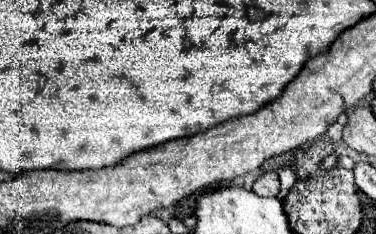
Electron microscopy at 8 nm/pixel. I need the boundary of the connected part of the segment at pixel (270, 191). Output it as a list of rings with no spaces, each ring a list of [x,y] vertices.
[[[261,174],[253,182],[253,192],[257,196],[277,196],[279,194],[279,176],[277,174]]]

